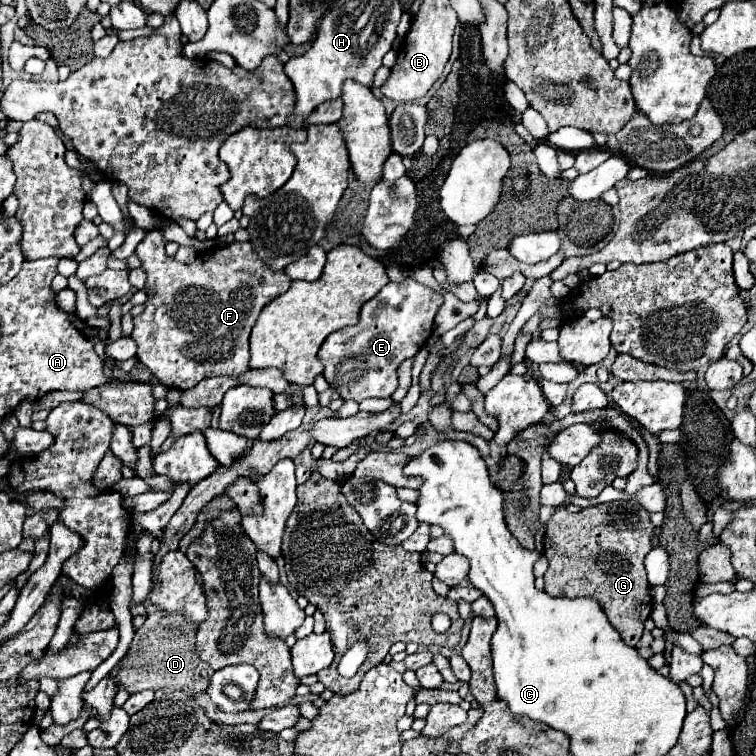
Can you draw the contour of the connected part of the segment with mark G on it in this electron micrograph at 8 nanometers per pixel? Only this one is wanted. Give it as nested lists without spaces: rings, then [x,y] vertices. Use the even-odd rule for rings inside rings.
[[[636,500],[600,504],[584,508],[578,514],[558,506],[546,524],[544,536],[546,558],[550,562],[544,574],[544,592],[550,592],[550,596],[590,596],[598,600],[622,640],[628,646],[636,646],[644,622],[654,608],[644,568],[644,558],[652,550],[652,538],[654,524],[650,522],[650,514]]]

